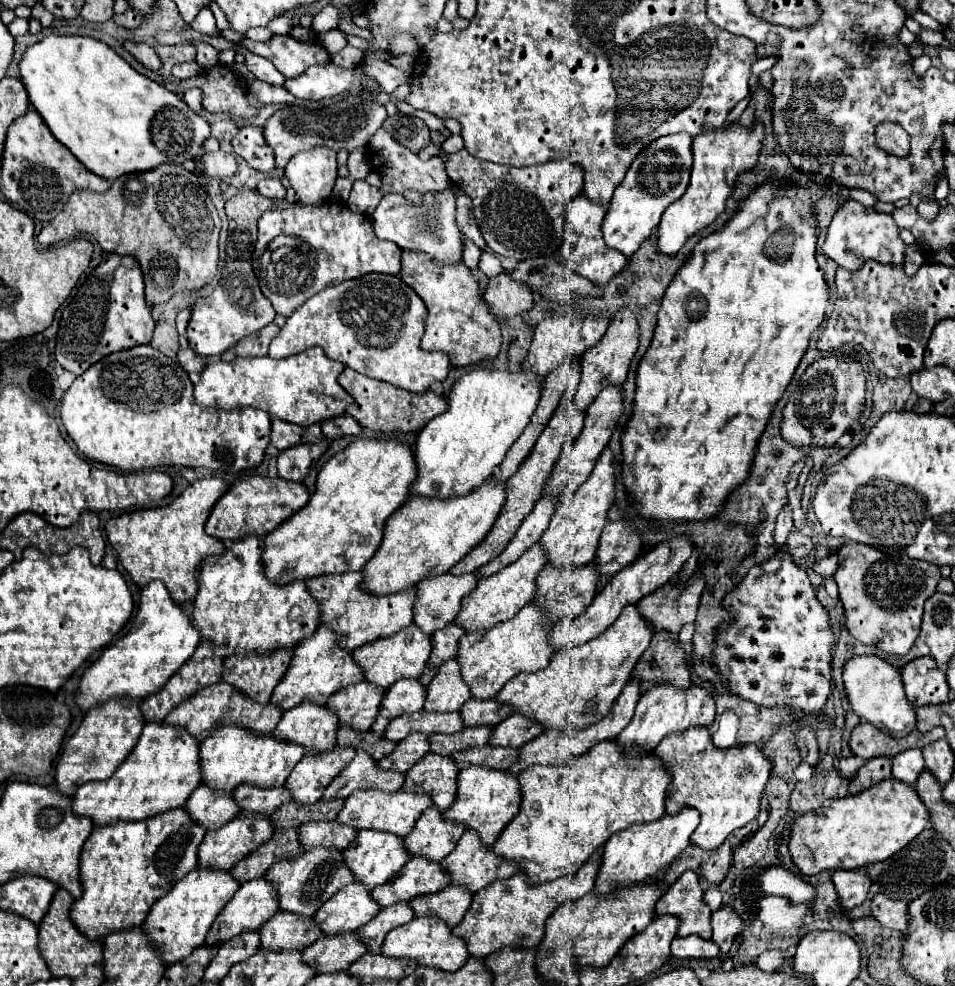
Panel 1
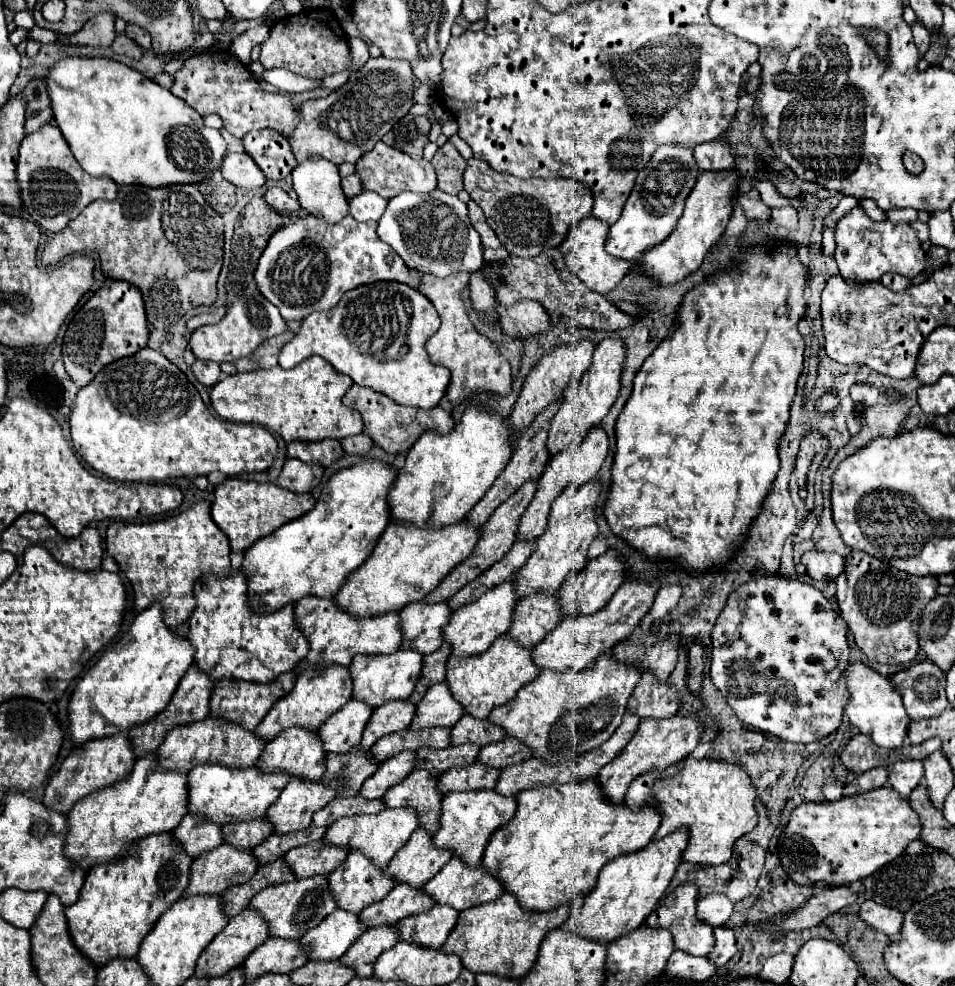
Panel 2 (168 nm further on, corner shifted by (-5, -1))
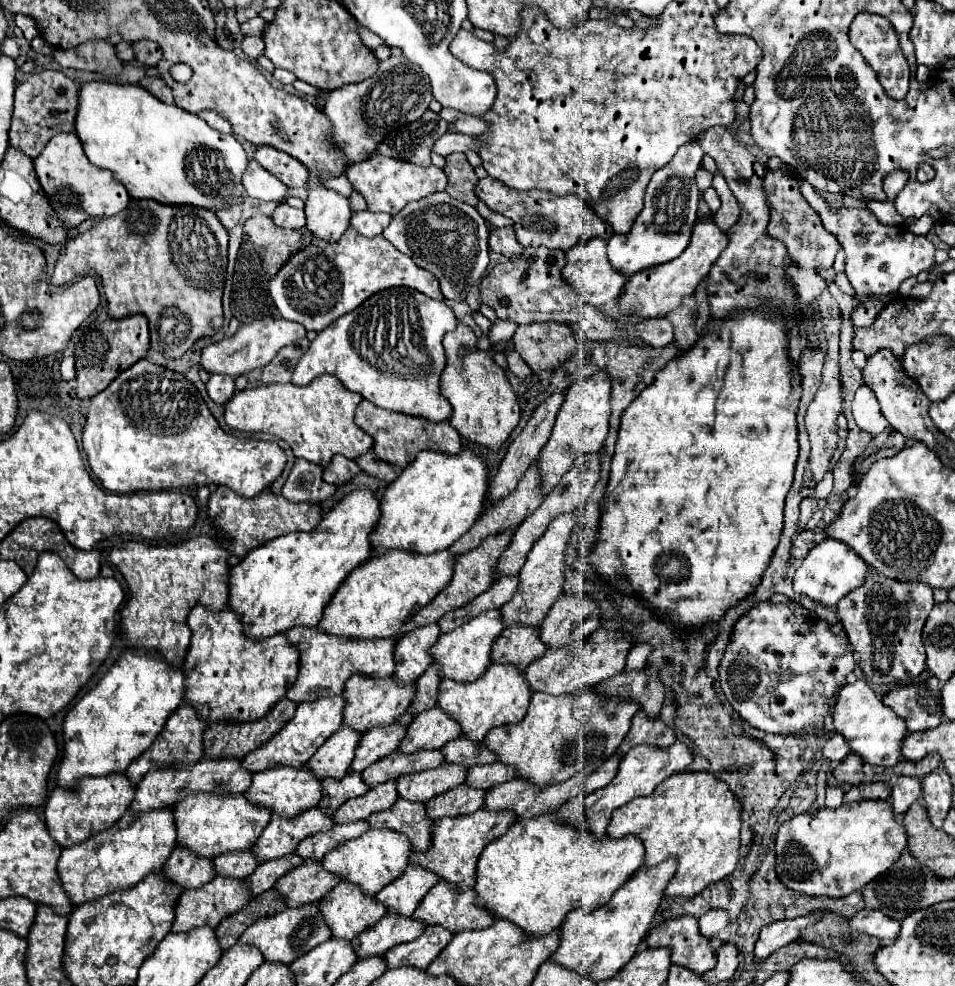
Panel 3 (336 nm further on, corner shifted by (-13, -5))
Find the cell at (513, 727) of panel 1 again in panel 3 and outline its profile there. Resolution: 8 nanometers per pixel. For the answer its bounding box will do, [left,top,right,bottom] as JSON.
[465,762,515,790]

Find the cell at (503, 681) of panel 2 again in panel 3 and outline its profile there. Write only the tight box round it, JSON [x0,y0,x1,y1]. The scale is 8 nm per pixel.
[437,664,531,740]

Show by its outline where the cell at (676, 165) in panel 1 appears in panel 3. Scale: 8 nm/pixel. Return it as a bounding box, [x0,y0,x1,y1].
[607,142,703,276]

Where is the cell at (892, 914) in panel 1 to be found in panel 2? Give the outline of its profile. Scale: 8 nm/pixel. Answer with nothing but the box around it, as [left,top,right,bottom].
[859,900,903,936]

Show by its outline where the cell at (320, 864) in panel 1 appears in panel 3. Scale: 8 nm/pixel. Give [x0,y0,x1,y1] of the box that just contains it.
[239,904,331,964]

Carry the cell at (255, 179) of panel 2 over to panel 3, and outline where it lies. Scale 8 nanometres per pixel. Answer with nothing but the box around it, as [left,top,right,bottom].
[243,160,289,202]

